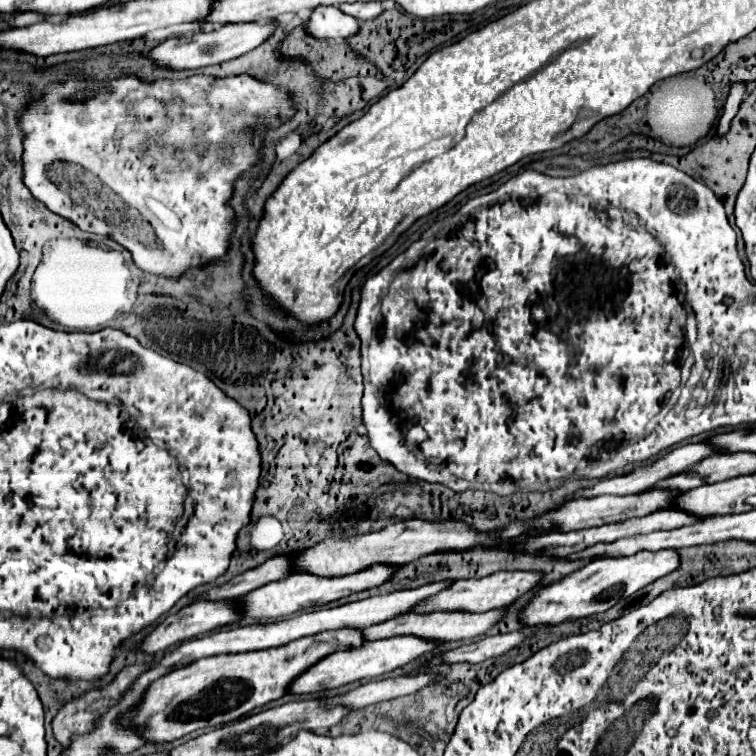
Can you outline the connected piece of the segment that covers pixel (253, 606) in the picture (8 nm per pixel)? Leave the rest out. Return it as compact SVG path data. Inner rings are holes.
M374 563L372 567L364 567L356 573L348 573L348 575L340 575L340 577L320 577L314 573L292 573L288 579L276 581L276 583L268 583L264 587L254 589L252 593L244 595L244 615L248 617L270 617L270 619L280 619L280 617L290 617L296 611L308 609L308 607L320 607L326 605L330 601L342 599L342 597L350 597L352 593L360 593L372 587L378 587L386 581L390 581L396 573L398 573L398 565L392 563Z

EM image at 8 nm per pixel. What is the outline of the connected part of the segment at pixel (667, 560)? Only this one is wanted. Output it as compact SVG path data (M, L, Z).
M660 549L660 551L638 551L628 557L598 557L592 559L580 571L564 577L558 583L542 587L534 599L526 605L520 619L522 625L558 625L568 619L590 617L602 613L618 603L618 599L626 599L644 585L672 573L680 565L680 555L676 549Z

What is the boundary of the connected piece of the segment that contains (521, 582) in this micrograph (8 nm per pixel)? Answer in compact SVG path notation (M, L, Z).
M496 571L492 575L480 577L480 579L466 579L466 581L456 581L448 591L442 591L436 595L436 599L430 599L420 607L418 613L428 613L428 611L490 611L502 605L510 605L514 599L526 595L534 587L538 587L544 579L542 571Z

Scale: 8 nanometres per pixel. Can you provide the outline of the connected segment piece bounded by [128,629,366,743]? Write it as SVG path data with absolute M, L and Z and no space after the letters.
M334 629L300 637L288 645L264 651L204 657L152 683L144 695L144 703L136 713L128 715L128 721L138 725L150 743L174 741L202 727L230 723L242 715L248 715L256 707L280 699L284 693L288 693L292 681L296 681L304 671L308 671L308 667L316 665L324 657L340 649L362 647L364 643L366 639L360 629Z

